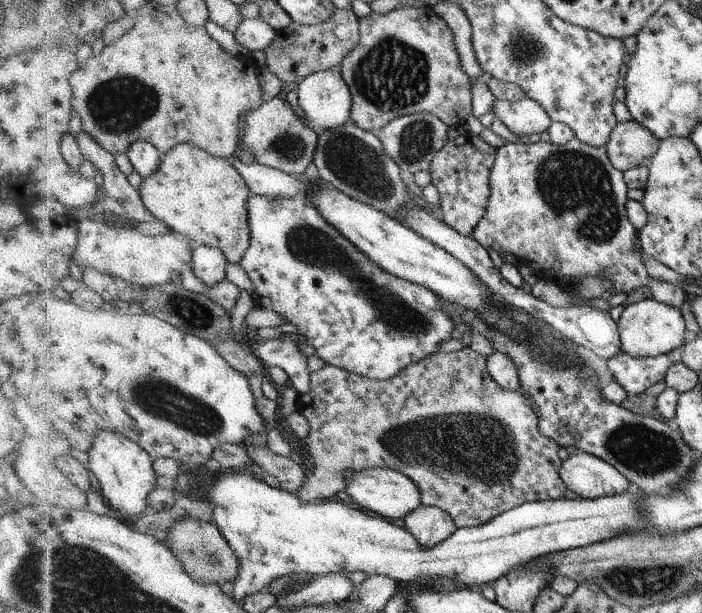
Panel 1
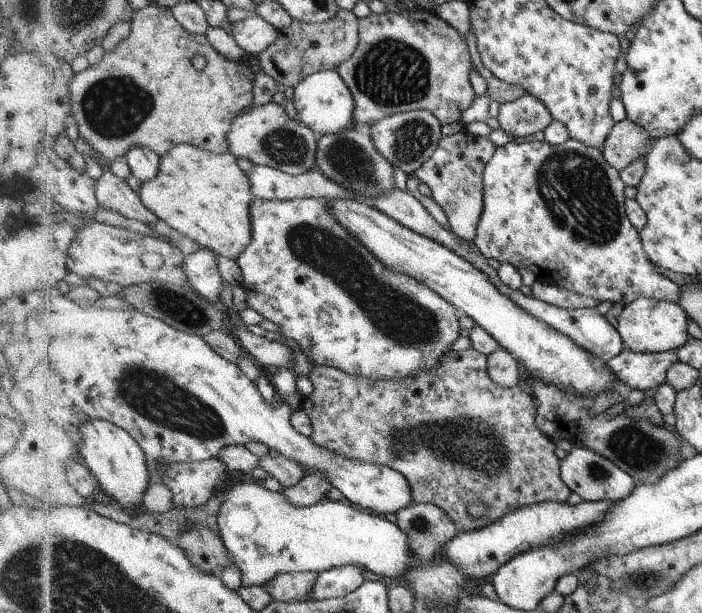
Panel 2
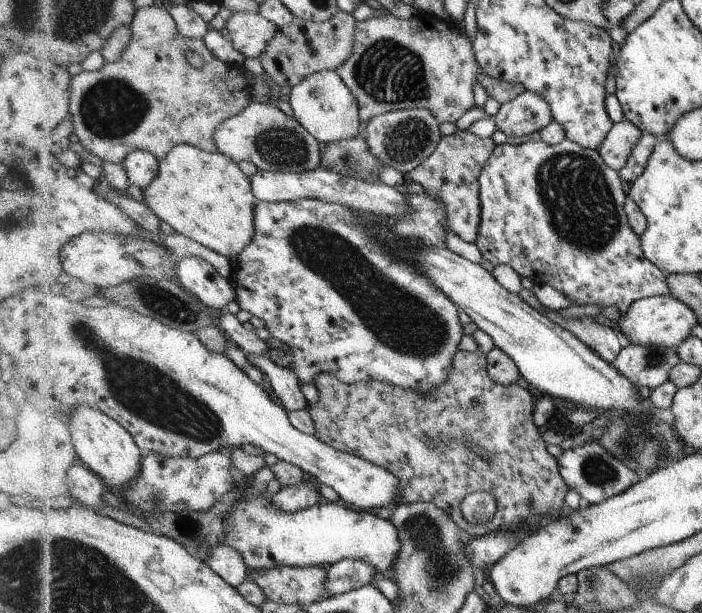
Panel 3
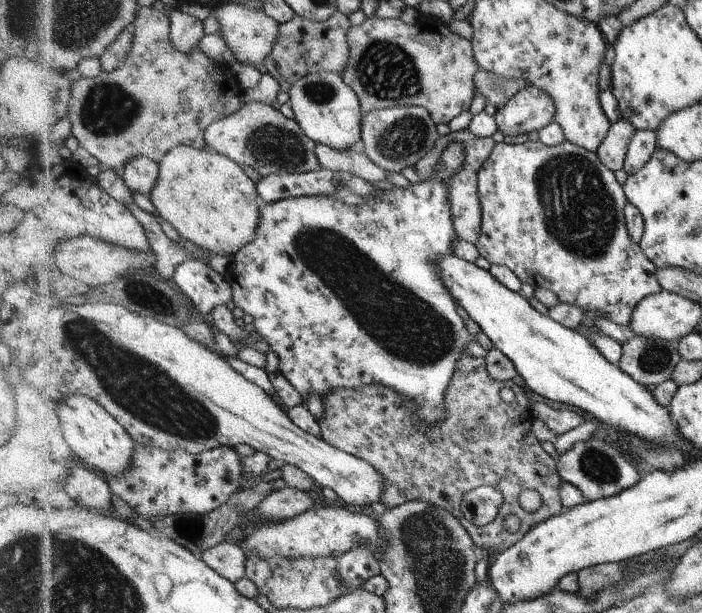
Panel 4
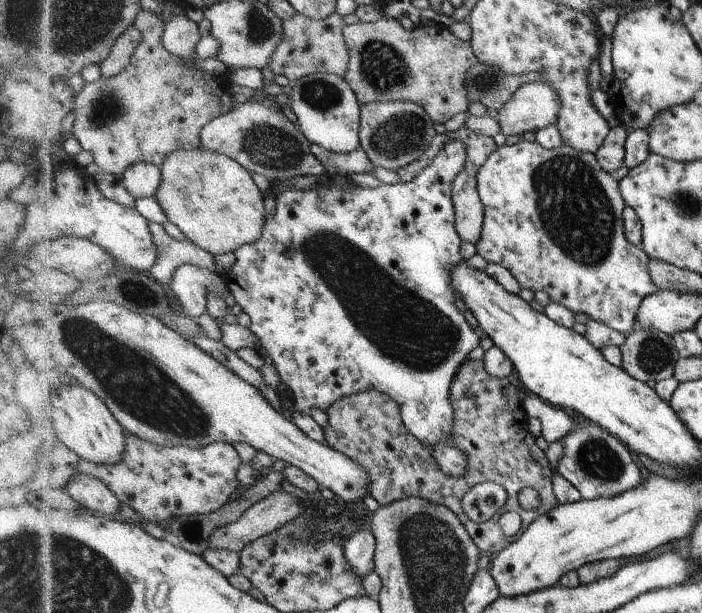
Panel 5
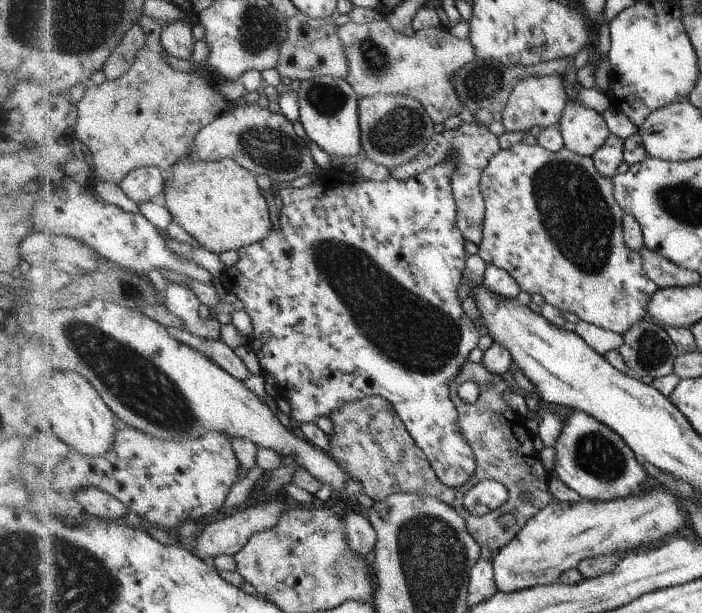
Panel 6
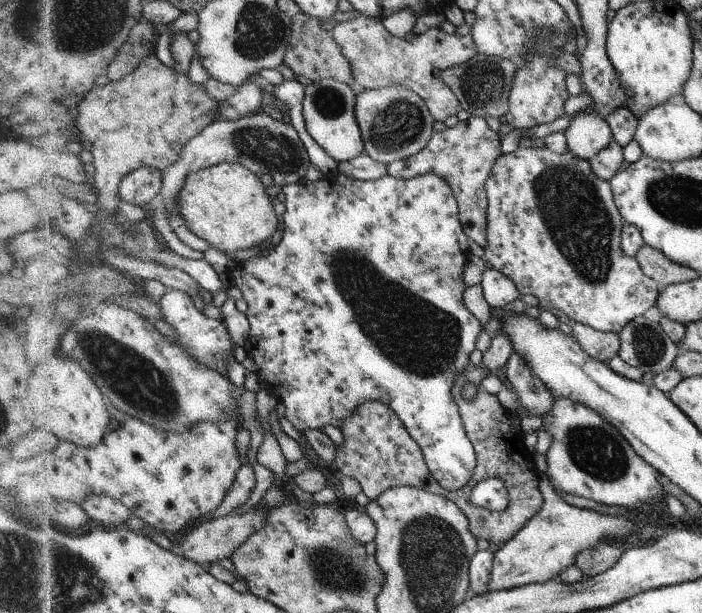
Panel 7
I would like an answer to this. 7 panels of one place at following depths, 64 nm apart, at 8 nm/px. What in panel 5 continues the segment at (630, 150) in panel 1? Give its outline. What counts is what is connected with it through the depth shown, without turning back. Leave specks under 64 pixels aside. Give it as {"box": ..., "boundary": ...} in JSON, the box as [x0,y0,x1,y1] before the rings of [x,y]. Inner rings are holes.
{"box":[595,125,629,172],"boundary":[[[617,125],[608,133],[602,146],[595,152],[598,164],[606,172],[618,170],[625,160],[625,142],[629,138],[629,129]]]}

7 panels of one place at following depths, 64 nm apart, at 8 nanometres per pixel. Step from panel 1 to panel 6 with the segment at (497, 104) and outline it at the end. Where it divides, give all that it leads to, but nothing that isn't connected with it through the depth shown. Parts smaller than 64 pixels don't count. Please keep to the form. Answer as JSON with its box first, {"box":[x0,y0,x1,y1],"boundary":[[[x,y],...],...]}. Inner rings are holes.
{"box":[501,76,568,133],"boundary":[[[558,76],[524,78],[516,84],[510,93],[506,106],[501,112],[501,122],[506,132],[520,130],[520,132],[526,133],[534,126],[545,129],[558,124],[567,102],[568,92],[565,88],[562,88],[562,82],[560,82]]]}

